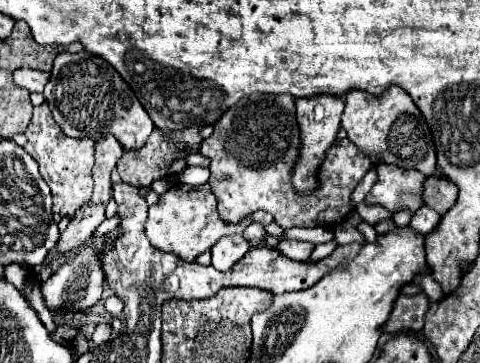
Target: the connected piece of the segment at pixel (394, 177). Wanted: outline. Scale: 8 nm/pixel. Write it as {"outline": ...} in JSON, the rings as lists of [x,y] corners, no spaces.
{"outline":[[[377,164],[377,182],[365,198],[365,204],[379,204],[389,212],[419,210],[423,206],[421,192],[425,176],[417,170],[401,170],[389,164]]]}

